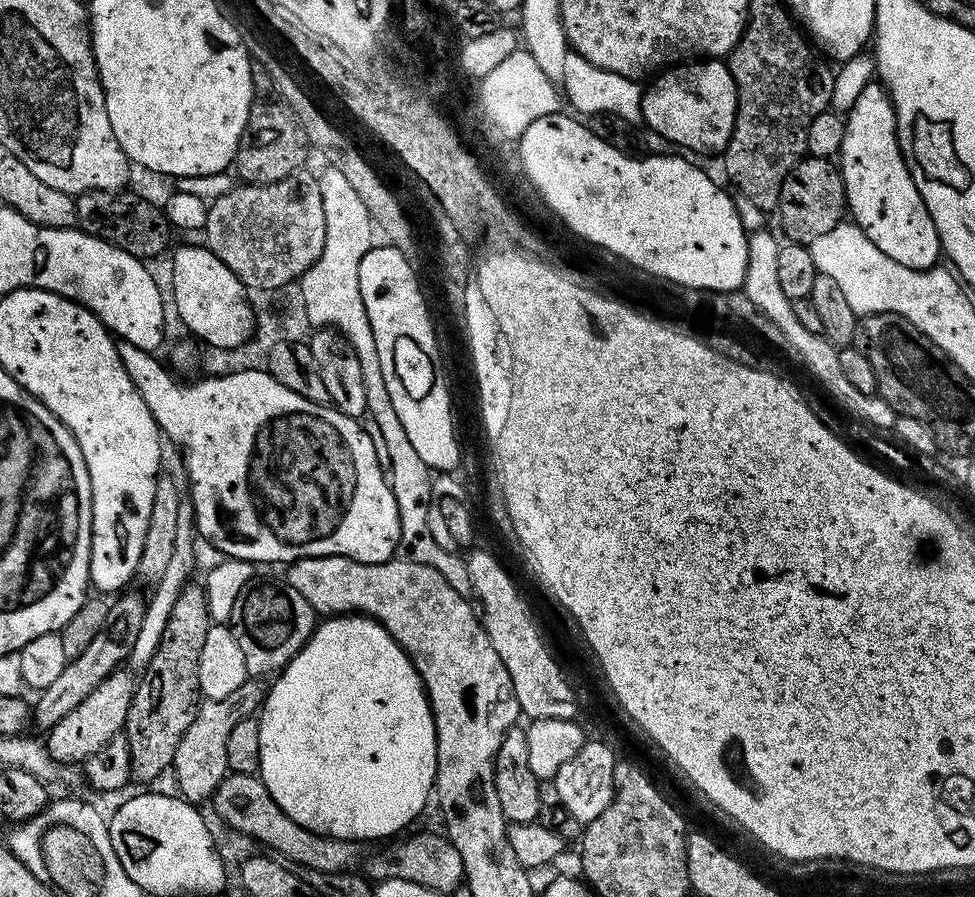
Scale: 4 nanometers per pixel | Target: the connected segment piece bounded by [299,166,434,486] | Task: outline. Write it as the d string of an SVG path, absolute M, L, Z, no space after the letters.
M325 167L324 173L319 173L320 189L322 190L322 210L326 210L326 246L322 246L322 254L310 270L306 270L299 282L302 286L303 301L306 302L307 317L314 326L331 326L354 346L354 354L358 354L358 363L362 366L362 382L366 382L367 415L378 422L378 430L386 441L386 450L390 454L390 462L386 465L386 475L393 485L424 484L431 485L434 477L433 469L422 462L418 450L414 450L406 429L402 427L398 414L394 411L394 402L390 402L390 394L386 391L386 382L382 379L382 366L378 362L378 345L374 343L374 330L370 330L370 318L366 318L366 306L362 302L362 290L358 290L358 266L362 266L362 258L374 247L372 232L374 223L366 210L365 203L358 198L358 193L350 186L348 179L341 171Z

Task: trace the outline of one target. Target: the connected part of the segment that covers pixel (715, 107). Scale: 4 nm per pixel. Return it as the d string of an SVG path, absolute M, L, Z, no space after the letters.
M720 58L684 62L661 71L656 78L649 88L643 89L640 97L640 120L648 123L650 131L657 132L662 139L669 140L680 148L689 148L692 152L723 153L725 146L730 142L736 117L736 79L730 74L727 63Z

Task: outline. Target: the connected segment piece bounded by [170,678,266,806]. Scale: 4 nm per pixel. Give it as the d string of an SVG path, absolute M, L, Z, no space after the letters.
M249 678L234 690L234 694L226 694L226 698L204 700L194 714L194 722L182 734L182 742L178 742L178 750L174 750L171 775L176 775L179 795L189 804L197 806L211 801L217 786L229 775L226 762L226 742L230 739L230 730L238 726L238 722L255 717L259 713L266 695L266 684L263 679Z

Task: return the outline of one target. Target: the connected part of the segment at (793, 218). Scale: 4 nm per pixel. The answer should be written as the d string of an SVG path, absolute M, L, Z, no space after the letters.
M805 155L782 182L778 213L780 212L780 224L788 235L785 237L791 243L811 246L814 238L830 234L830 230L834 230L834 226L845 219L847 203L839 167L831 159Z

